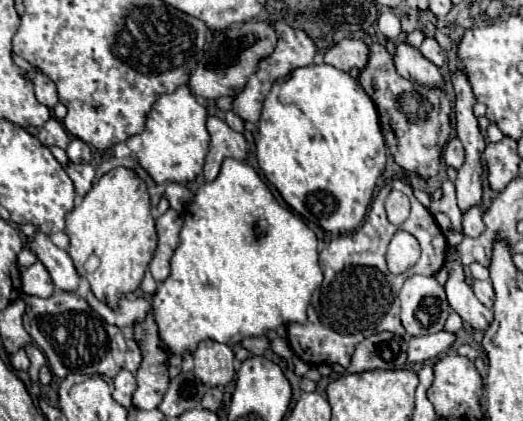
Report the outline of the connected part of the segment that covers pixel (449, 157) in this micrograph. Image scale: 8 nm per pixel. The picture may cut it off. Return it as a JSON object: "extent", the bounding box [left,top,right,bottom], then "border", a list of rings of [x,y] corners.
{"extent":[444,138,466,168],"border":[[[452,138],[448,144],[446,144],[446,150],[444,150],[444,160],[448,166],[454,166],[454,168],[460,168],[462,162],[464,162],[466,154],[462,150],[462,142],[460,138]]]}

